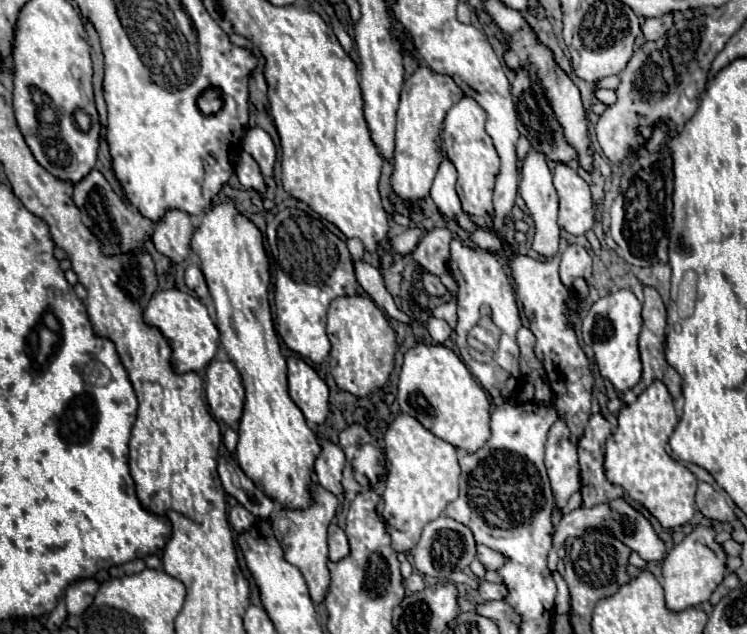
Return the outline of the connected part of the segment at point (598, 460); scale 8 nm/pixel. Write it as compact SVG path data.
M601 413L591 415L577 447L581 465L581 493L585 507L593 507L609 499L623 497L623 489L609 483L603 469L605 441L609 437L611 437L611 423Z

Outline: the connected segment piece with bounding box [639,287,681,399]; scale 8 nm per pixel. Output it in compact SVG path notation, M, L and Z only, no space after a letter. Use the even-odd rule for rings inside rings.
M653 287L643 289L643 329L639 335L639 351L643 361L643 385L655 379L663 381L673 399L681 395L681 377L665 359L665 303Z

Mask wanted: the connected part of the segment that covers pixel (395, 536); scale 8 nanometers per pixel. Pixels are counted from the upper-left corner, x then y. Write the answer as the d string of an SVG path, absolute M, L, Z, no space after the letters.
M397 415L395 421L389 425L385 433L385 456L388 465L388 473L385 481L385 491L383 491L383 505L381 505L381 517L385 519L389 527L389 535L393 541L395 551L411 551L419 537L421 529L435 517L443 515L445 507L457 499L459 495L459 463L457 463L457 447L451 443L435 437L431 431L427 431L415 417L411 415Z

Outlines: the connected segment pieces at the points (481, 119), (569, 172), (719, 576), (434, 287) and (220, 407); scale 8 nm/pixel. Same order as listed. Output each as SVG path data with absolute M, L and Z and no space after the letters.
M464 96L447 111L443 121L443 149L459 173L457 195L463 209L473 217L487 217L493 213L493 187L495 175L499 173L499 155L485 131L485 119L487 113L483 107L475 99Z
M557 163L553 185L559 195L559 227L573 235L583 235L593 227L593 203L589 185L571 165Z
M697 525L679 545L675 545L665 561L663 561L663 579L661 585L665 589L667 607L673 611L683 611L687 607L697 607L711 597L717 585L723 581L727 573L727 555L723 545L715 541L713 525Z
M425 273L425 275L423 275L423 287L425 287L425 291L427 291L429 295L433 295L433 297L439 297L439 295L445 293L445 287L443 287L441 279L439 279L437 275L433 275L433 273Z
M211 361L206 370L205 398L217 421L235 427L243 413L245 389L231 361Z

